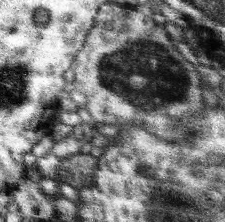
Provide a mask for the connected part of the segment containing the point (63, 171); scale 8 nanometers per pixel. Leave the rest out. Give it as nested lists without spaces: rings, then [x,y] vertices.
[[[85,149],[79,154],[60,158],[58,171],[59,183],[68,183],[76,190],[83,189],[93,181],[93,175],[97,171],[97,158]]]

